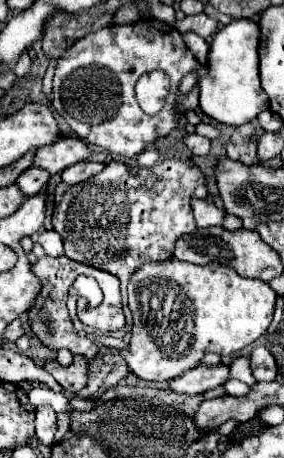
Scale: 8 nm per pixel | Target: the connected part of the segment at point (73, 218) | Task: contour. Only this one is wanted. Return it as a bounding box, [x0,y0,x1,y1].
[52,160,204,329]

